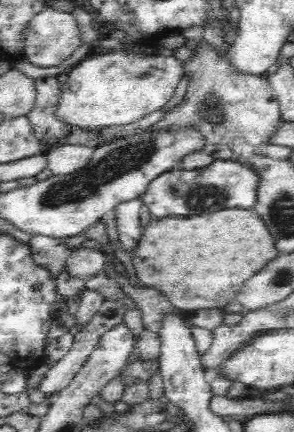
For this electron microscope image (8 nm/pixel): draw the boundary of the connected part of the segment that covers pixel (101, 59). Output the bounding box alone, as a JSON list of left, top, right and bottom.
[55,50,183,131]

